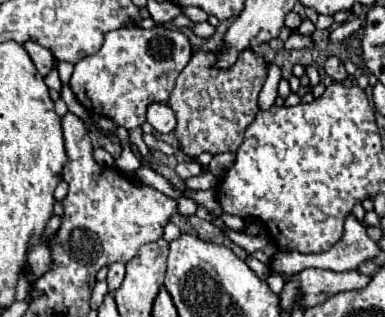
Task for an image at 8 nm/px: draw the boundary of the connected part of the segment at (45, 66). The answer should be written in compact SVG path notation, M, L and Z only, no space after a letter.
M26 41L22 47L24 47L26 53L30 55L30 59L32 59L32 63L36 65L38 73L40 73L40 75L48 75L50 69L52 69L52 53L50 53L46 47L38 45L36 41Z

